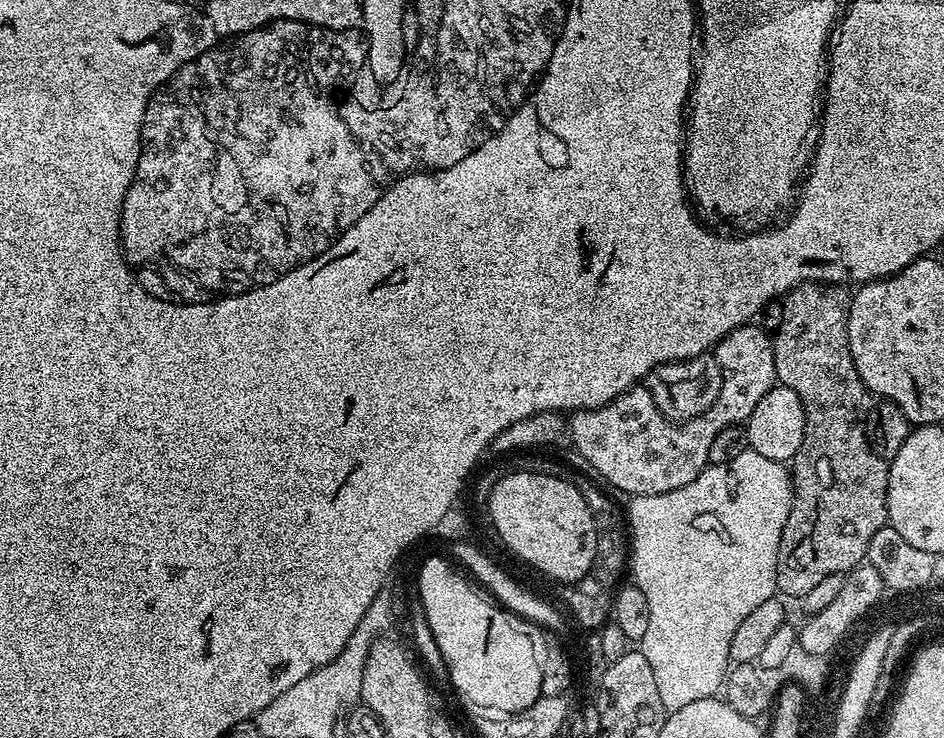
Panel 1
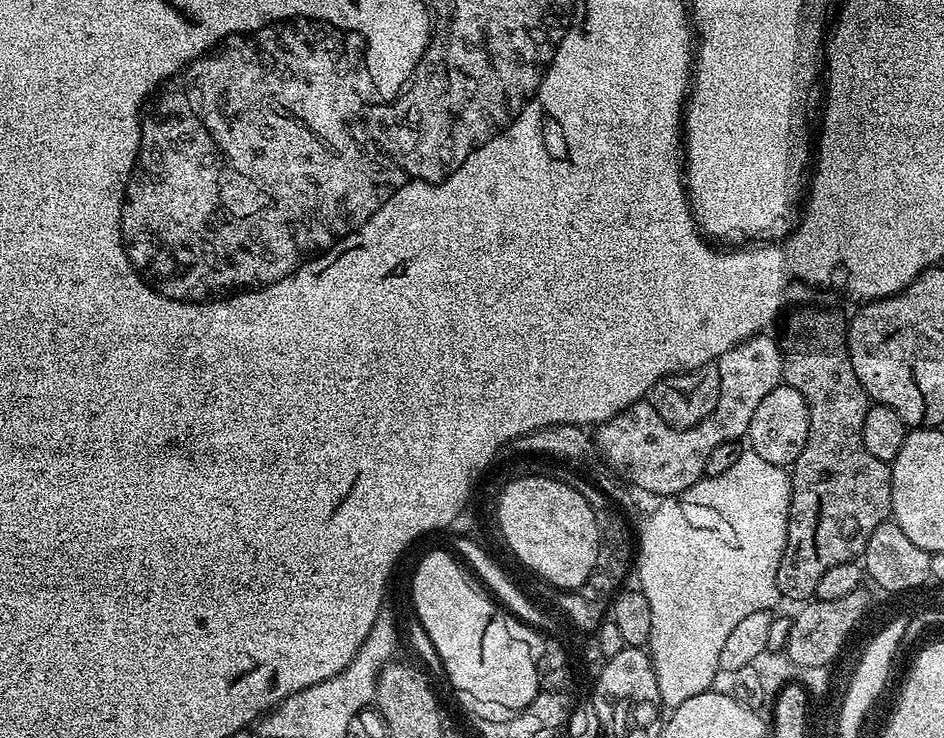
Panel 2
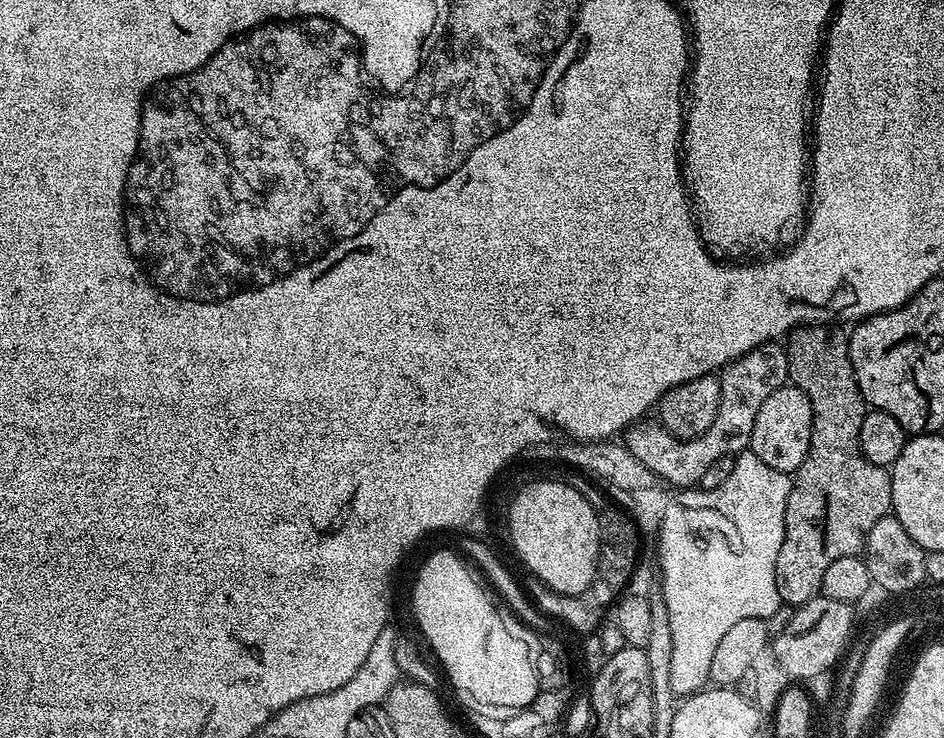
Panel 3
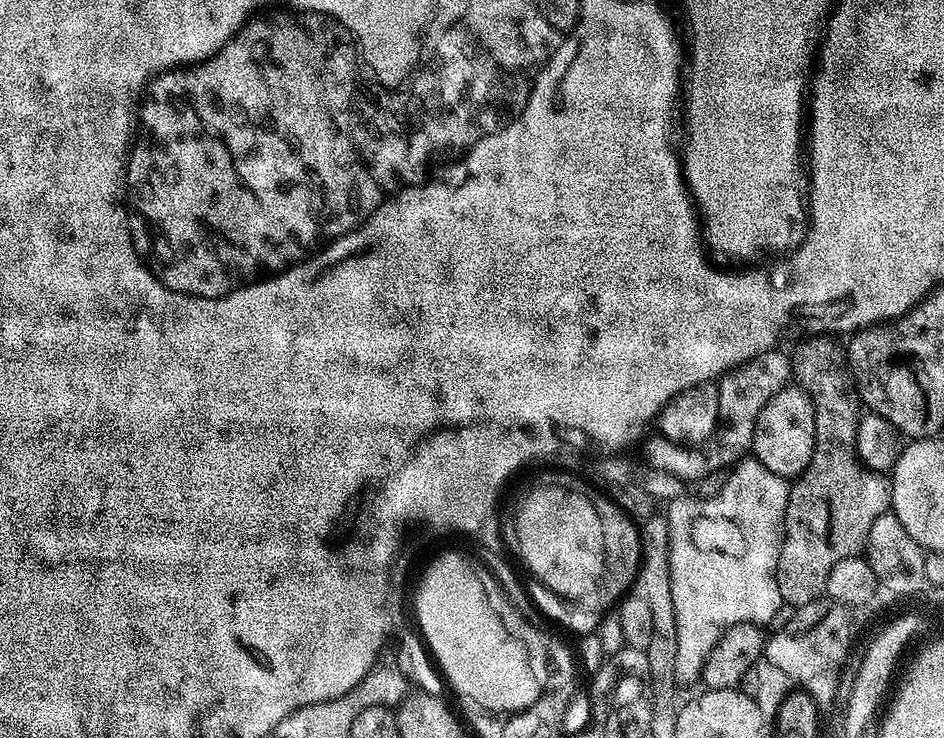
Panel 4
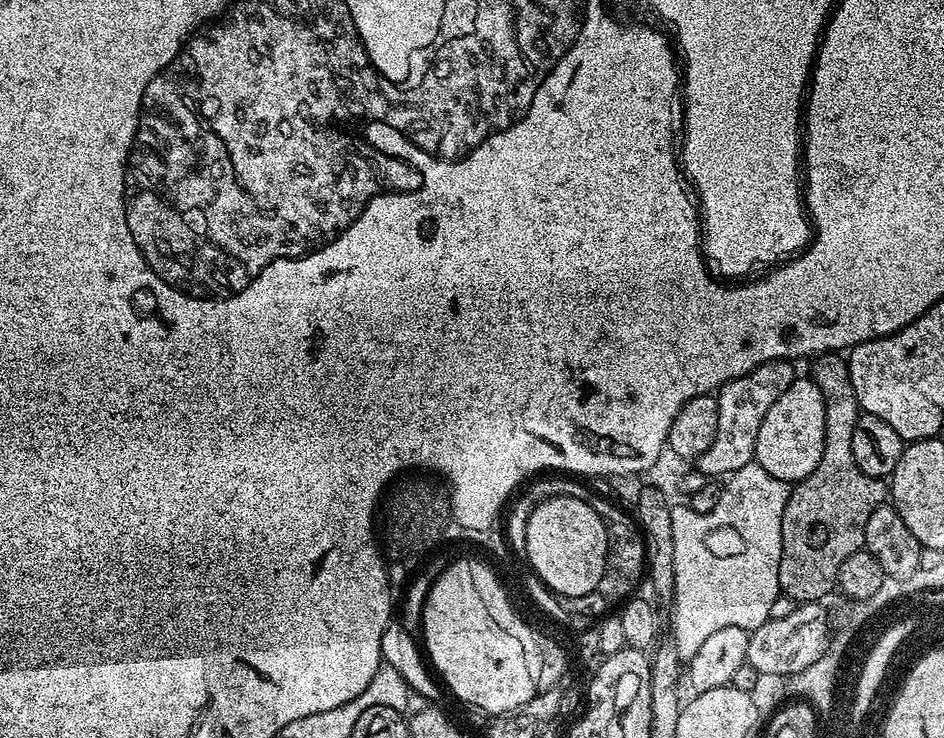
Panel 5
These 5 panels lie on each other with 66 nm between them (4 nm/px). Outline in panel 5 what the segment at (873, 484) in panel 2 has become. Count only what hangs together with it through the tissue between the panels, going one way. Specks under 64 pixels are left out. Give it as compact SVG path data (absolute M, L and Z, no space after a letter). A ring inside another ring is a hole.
M825 354L817 356L811 361L812 379L818 386L818 390L822 390L822 398L826 402L826 442L822 446L822 459L819 460L818 466L814 466L814 471L806 478L795 481L794 487L788 493L788 501L786 502L786 510L782 510L782 558L778 566L778 582L783 595L789 596L791 600L797 602L817 602L823 601L836 588L836 579L838 578L838 570L842 566L842 562L846 562L846 558L850 558L850 554L861 551L864 548L864 539L866 538L866 522L870 519L870 514L874 514L874 510L878 510L878 506L885 503L890 496L890 488L887 483L879 476L871 476L870 474L862 474L862 470L858 470L858 462L854 462L854 449L850 446L854 442L854 426L858 422L858 418L862 414L860 403L856 401L854 394L854 386L850 386L850 374L848 373L848 361L840 354Z

